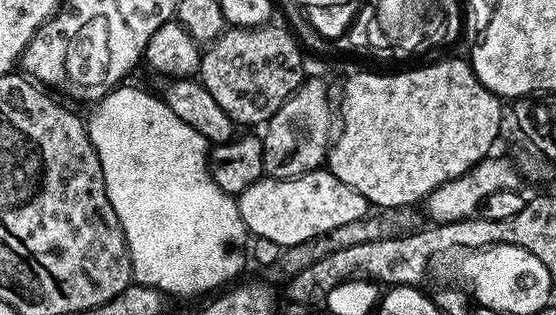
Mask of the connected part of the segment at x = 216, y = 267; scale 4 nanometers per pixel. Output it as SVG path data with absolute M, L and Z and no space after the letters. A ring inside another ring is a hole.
M129 82L122 83L114 88L112 92L106 94L106 96L102 96L100 100L96 101L94 108L97 109L94 110L93 117L87 120L89 137L99 154L107 198L111 202L111 206L115 210L115 214L125 231L125 241L129 247L129 257L133 267L133 280L138 284L146 284L152 288L158 288L159 291L164 292L166 297L169 298L173 298L173 296L201 296L204 292L213 294L218 290L224 289L230 282L236 281L238 279L236 276L245 268L245 256L247 260L247 240L245 244L247 229L237 209L236 199L230 193L224 192L213 181L213 176L209 172L207 141L203 134L197 133L187 122L183 122L182 118L174 114L160 95L152 96L151 93L144 92L141 88L132 88Z

